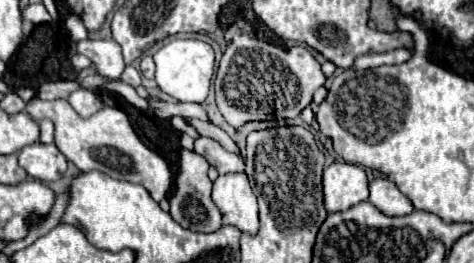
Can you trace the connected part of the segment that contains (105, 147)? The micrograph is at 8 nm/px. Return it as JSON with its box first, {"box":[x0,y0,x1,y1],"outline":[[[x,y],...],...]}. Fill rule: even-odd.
{"box":[26,98,174,202],"outline":[[[32,98],[28,102],[26,110],[34,120],[48,118],[54,122],[54,128],[56,128],[54,144],[78,170],[82,170],[82,172],[100,170],[116,180],[138,182],[150,192],[150,196],[156,202],[164,200],[168,196],[168,192],[172,190],[174,174],[172,174],[168,162],[142,144],[142,140],[132,130],[128,116],[120,108],[104,108],[90,118],[80,118],[74,112],[74,108],[68,104],[68,100],[46,102],[40,98]]]}

